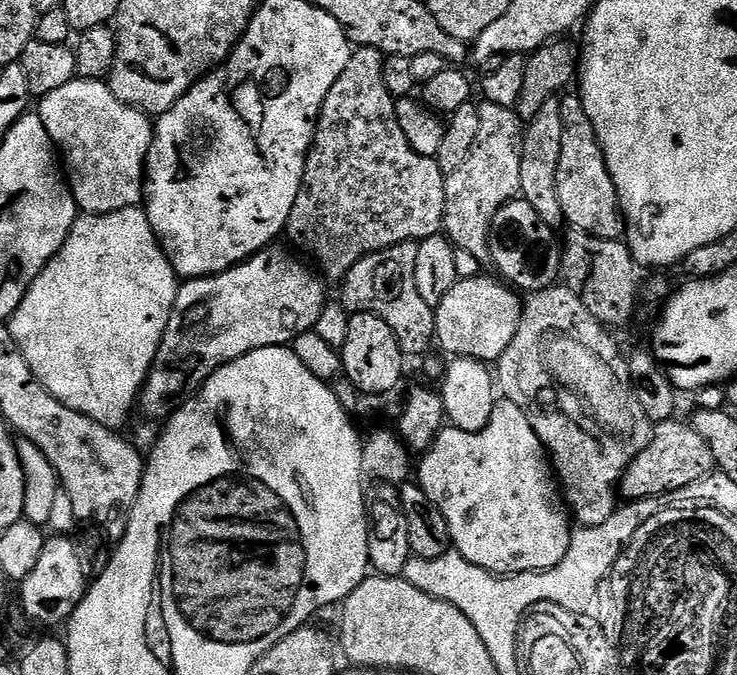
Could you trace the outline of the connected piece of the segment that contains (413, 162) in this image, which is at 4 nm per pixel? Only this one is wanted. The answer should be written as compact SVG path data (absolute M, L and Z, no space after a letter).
M356 48L352 53L350 62L346 62L346 70L338 74L338 82L330 86L330 94L326 94L326 102L320 111L320 117L316 123L316 133L312 139L312 144L308 147L308 157L304 163L304 177L298 190L298 198L294 198L294 206L290 210L286 236L289 236L330 279L335 282L343 281L348 271L356 265L362 258L374 254L378 250L386 250L390 246L398 246L407 240L421 241L431 236L441 235L444 226L444 207L446 206L446 190L444 181L446 174L438 166L435 158L424 157L416 153L410 142L407 141L406 134L402 132L399 121L396 118L396 100L389 96L384 81L384 65L382 54L373 48Z

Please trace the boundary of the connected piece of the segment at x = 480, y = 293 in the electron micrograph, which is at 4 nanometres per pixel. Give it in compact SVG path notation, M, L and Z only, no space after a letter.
M481 274L474 279L459 279L442 302L435 305L435 345L446 352L450 358L472 358L485 364L495 363L504 350L510 346L516 334L519 320L523 316L521 297L501 281L494 281Z

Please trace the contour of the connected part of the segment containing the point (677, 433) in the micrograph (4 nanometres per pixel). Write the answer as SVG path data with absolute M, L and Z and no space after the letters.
M673 418L655 425L652 429L652 441L630 462L618 483L619 495L625 501L654 499L668 492L682 490L692 483L709 475L713 471L712 455L702 438L693 430L691 423Z

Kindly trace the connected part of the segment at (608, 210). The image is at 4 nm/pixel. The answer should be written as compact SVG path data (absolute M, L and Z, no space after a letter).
M579 95L567 96L560 100L562 150L558 153L556 175L556 197L558 202L562 202L562 214L577 232L585 232L594 238L621 239L626 232L624 213L620 211L620 199L594 134L594 126L590 118L586 118Z

